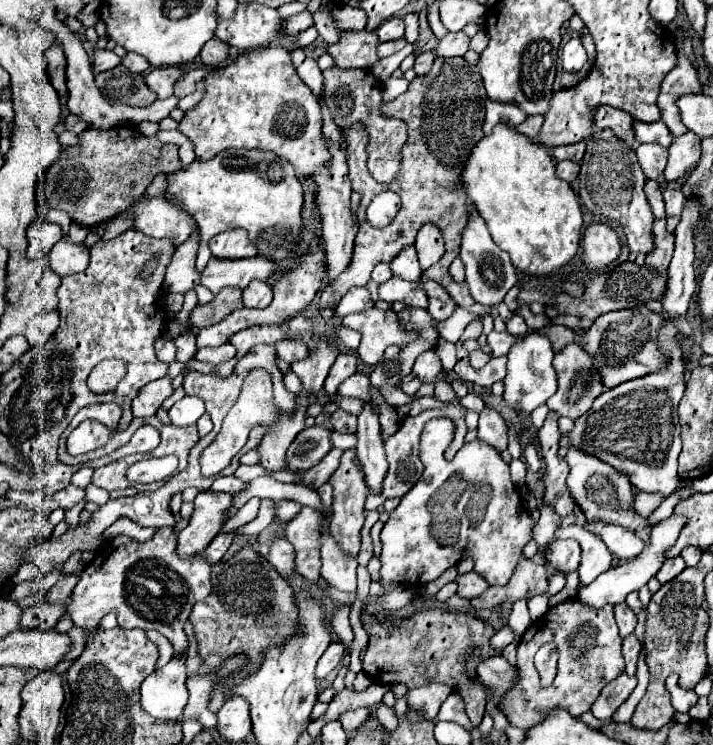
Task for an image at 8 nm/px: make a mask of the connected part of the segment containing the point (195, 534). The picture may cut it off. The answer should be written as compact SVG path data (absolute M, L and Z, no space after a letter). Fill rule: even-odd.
M201 492L195 498L195 510L187 524L177 534L177 556L191 558L207 548L207 544L219 534L225 518L225 508L231 506L231 494Z

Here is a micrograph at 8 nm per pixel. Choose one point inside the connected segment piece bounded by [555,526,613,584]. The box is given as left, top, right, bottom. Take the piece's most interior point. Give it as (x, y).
(595, 558)

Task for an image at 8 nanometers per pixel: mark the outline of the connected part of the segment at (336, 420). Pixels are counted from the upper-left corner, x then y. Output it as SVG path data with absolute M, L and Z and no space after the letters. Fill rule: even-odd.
M345 410L333 412L331 422L333 422L333 430L337 430L337 432L355 432L357 430L357 416L349 414Z

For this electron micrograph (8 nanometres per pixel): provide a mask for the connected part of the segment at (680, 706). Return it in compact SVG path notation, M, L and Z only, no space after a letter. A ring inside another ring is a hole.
M673 673L666 679L666 687L671 695L671 704L677 712L689 712L689 708L697 702L697 694L693 690L685 690L677 683L677 674Z

